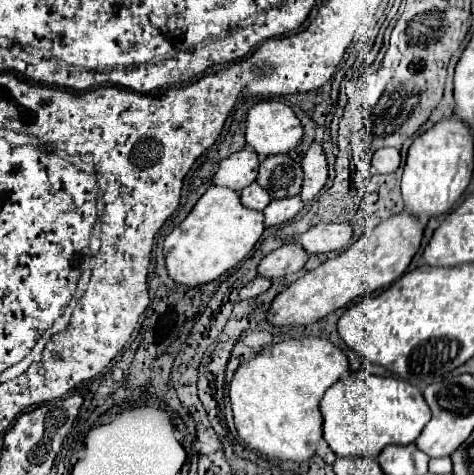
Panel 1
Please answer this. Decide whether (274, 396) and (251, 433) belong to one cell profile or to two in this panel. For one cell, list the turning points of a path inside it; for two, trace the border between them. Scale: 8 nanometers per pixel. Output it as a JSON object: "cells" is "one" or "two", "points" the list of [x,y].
{"cells":"one","points":[[262,416]]}

